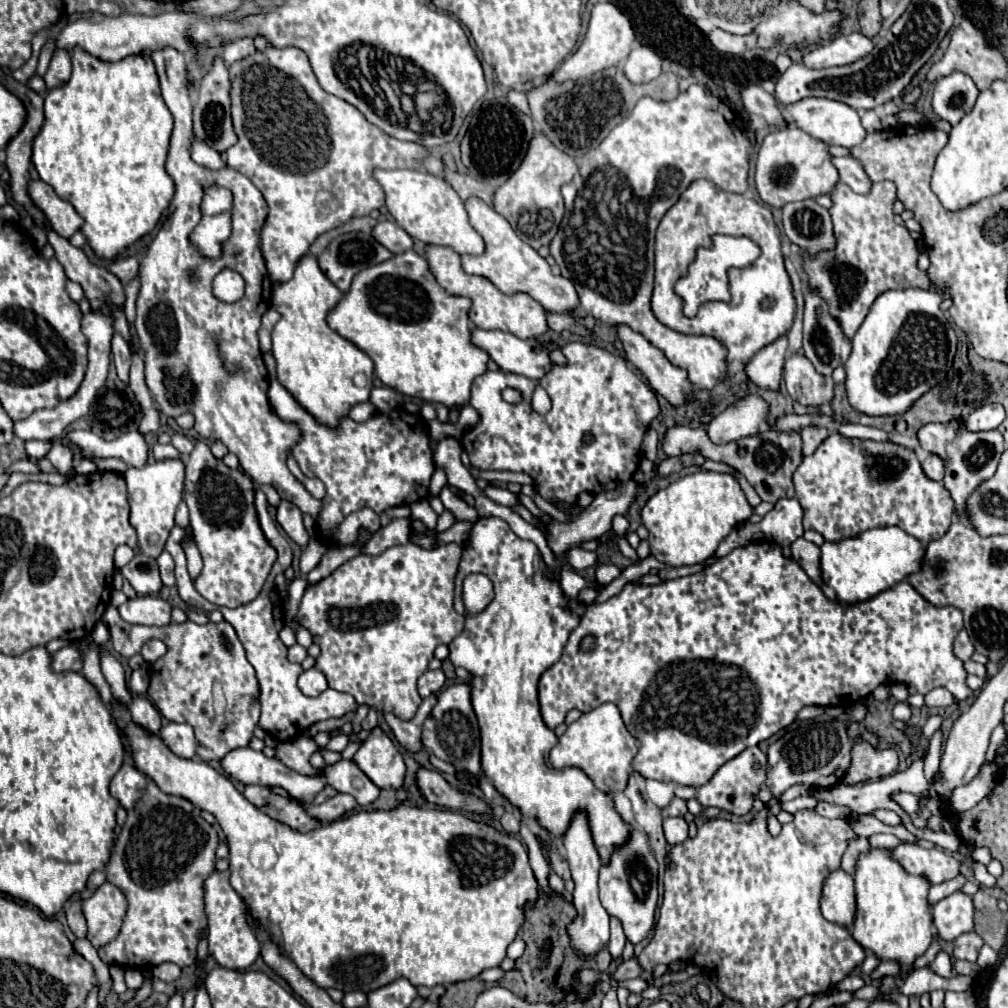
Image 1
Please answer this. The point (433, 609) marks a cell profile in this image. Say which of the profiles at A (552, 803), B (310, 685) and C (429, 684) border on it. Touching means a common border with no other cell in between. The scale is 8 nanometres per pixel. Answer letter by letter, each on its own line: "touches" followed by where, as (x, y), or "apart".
A: touches (453, 599)
B: touches (323, 675)
C: touches (417, 682)

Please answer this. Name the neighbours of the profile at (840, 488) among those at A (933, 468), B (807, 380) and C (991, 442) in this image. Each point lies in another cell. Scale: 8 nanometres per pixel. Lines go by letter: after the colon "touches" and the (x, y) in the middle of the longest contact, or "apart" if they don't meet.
A: touches (927, 475)
B: apart
C: touches (951, 496)

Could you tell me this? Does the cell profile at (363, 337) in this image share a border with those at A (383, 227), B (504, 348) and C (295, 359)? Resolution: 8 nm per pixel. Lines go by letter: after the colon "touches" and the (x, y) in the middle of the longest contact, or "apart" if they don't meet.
A: touches (403, 251)
B: touches (478, 345)
C: touches (349, 340)

